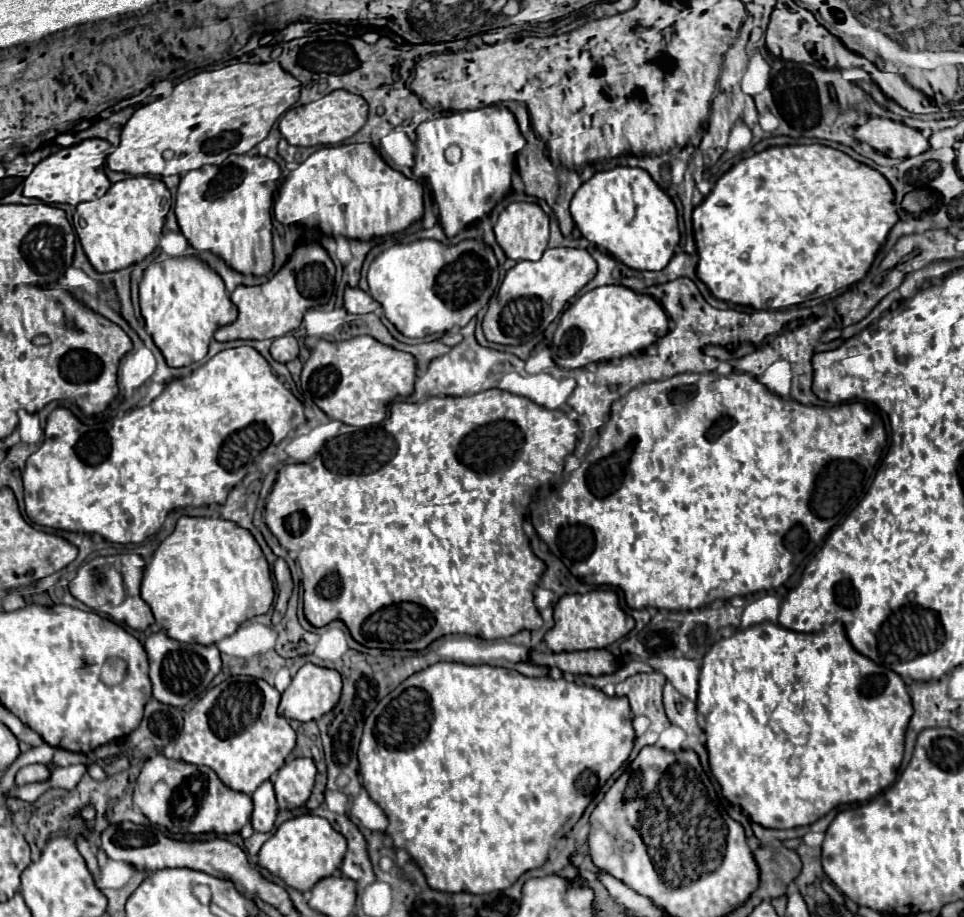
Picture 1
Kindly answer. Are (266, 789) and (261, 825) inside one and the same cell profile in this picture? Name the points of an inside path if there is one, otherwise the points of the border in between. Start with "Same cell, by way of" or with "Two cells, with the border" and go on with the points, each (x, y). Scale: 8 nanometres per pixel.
Same cell, by way of (271, 802), (268, 818), (263, 827)

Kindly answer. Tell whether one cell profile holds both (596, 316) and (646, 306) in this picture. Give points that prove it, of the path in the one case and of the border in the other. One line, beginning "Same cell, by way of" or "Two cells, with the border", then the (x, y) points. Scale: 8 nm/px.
Same cell, by way of (607, 305)

